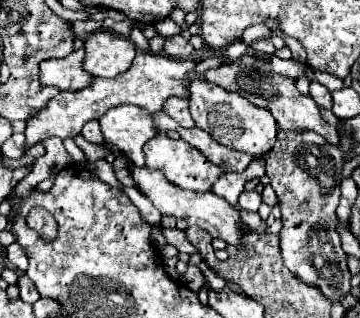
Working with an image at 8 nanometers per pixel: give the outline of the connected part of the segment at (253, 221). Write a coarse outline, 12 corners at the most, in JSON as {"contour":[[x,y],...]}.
{"contour":[[237,204],[242,221],[252,231],[261,233],[268,229],[258,213],[248,212]]}

